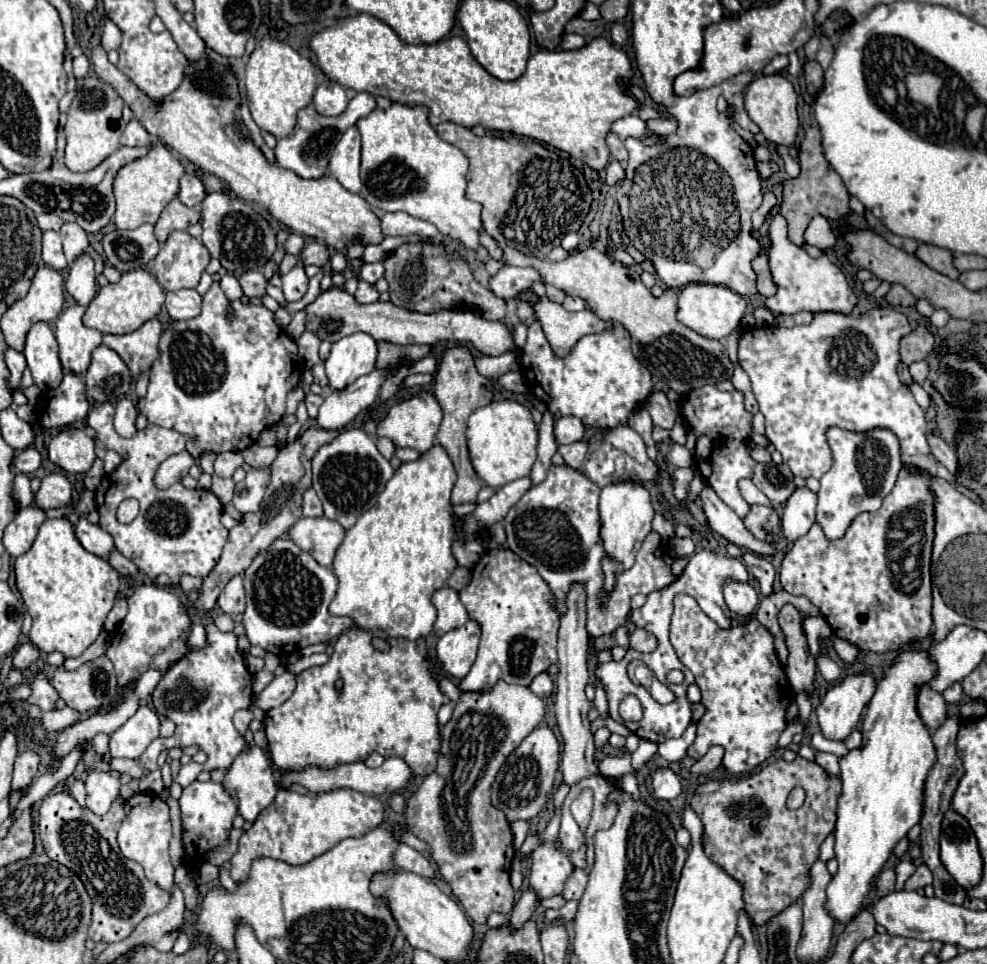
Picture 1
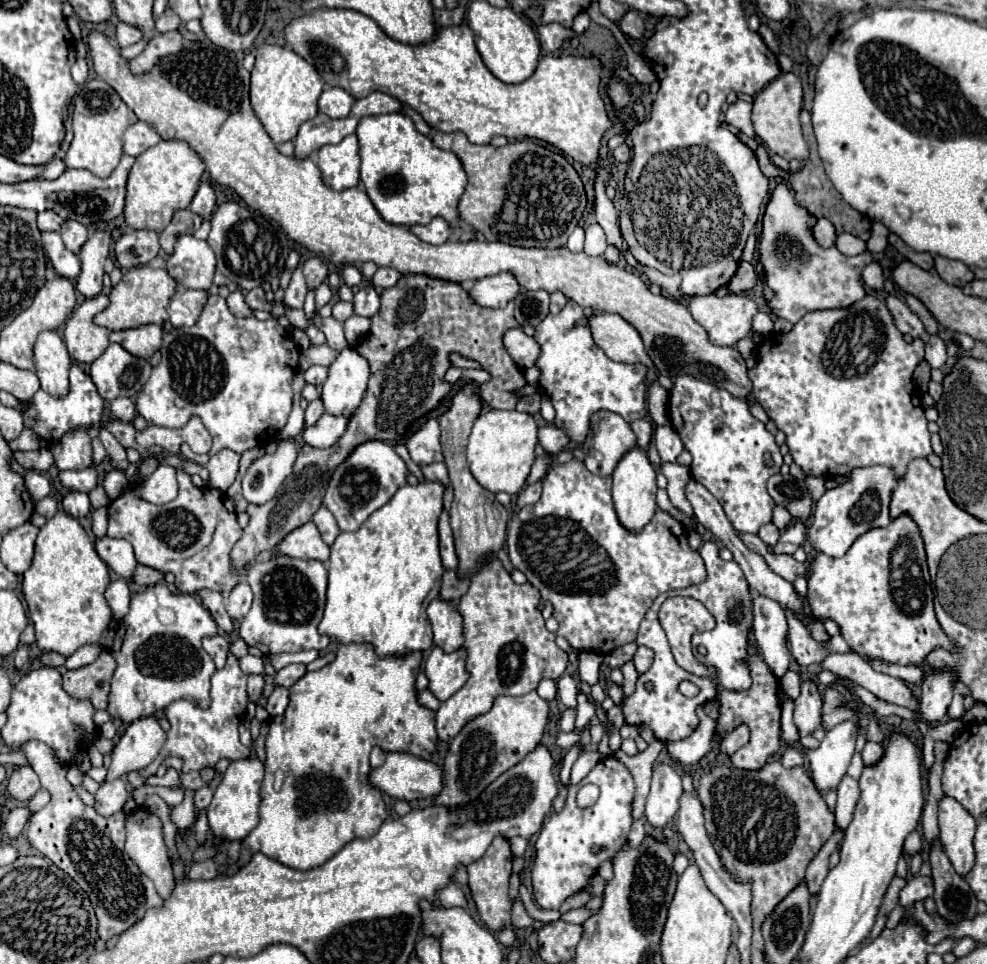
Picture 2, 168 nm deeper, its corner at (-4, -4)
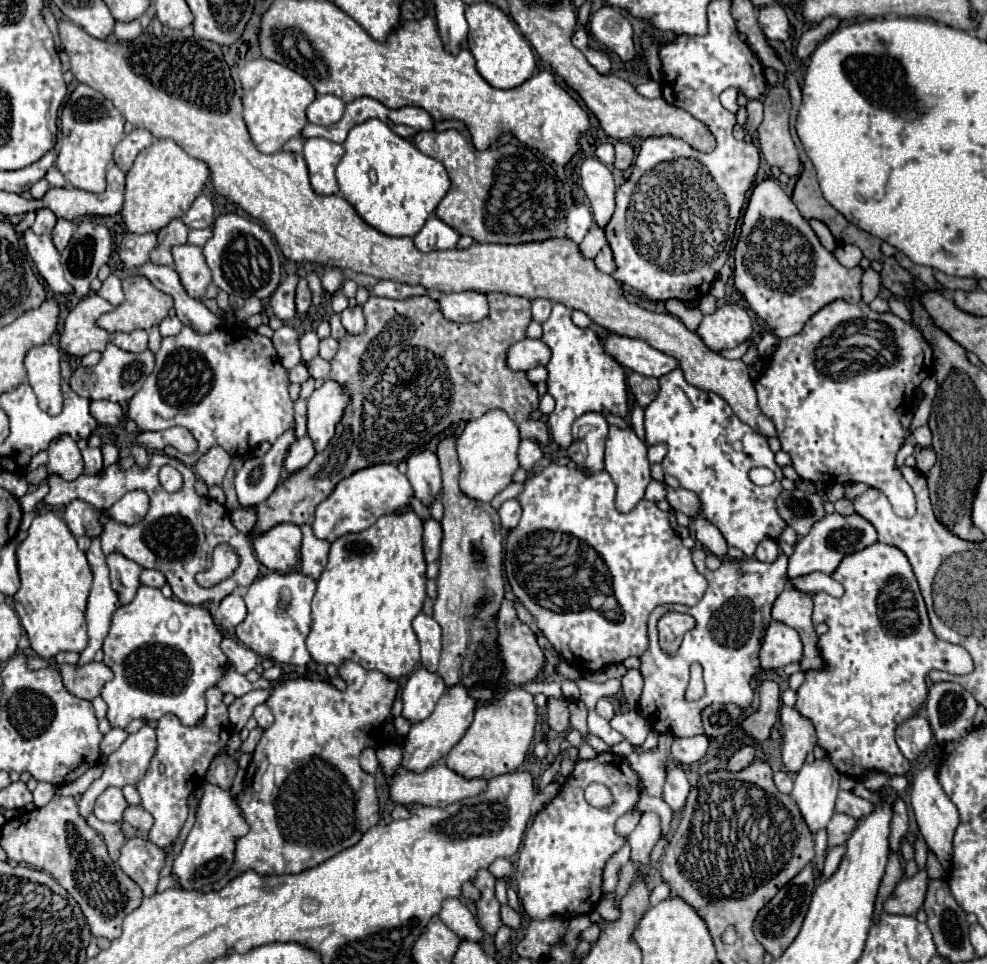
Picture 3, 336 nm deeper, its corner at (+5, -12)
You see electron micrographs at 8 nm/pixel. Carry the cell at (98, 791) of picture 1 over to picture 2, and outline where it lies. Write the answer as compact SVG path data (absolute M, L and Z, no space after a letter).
M124 780L104 782L104 784L100 784L94 798L96 798L96 802L94 802L96 812L102 816L112 816L112 814L120 812L128 800L126 782Z

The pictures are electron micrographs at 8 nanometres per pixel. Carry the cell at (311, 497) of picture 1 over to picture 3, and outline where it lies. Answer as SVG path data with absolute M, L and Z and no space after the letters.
M301 526L303 530L303 544L301 544L301 568L305 576L311 576L313 580L319 580L319 574L323 572L327 564L327 552L329 552L329 542L319 540L313 536L311 526Z

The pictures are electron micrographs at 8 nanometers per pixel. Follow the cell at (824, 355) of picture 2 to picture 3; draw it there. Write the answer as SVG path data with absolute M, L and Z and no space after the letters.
M835 300L831 304L827 304L827 308L821 308L807 324L805 328L791 336L791 338L783 338L779 342L777 352L767 360L763 374L759 376L759 380L755 382L757 388L757 396L759 396L759 408L763 410L763 414L777 426L779 430L779 442L783 452L787 452L793 460L793 468L797 470L797 474L803 480L821 480L825 484L829 484L829 480L833 484L837 482L863 482L869 484L877 490L880 490L889 498L893 510L897 516L901 518L911 518L915 514L915 494L911 492L911 486L903 480L901 472L895 468L895 454L901 448L901 442L907 436L907 430L901 426L901 416L907 410L907 406L911 404L915 390L919 388L919 384L929 378L933 374L933 356L931 356L931 348L927 344L927 340L923 338L923 334L919 332L919 328L913 322L905 322L899 316L891 314L891 312L873 312L865 302L857 302L857 304L849 304L843 300Z

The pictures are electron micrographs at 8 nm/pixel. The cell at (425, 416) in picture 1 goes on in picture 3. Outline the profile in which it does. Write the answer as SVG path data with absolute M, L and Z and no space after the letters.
M429 450L411 454L407 458L407 478L421 504L431 508L435 496L441 494L441 470L435 454Z

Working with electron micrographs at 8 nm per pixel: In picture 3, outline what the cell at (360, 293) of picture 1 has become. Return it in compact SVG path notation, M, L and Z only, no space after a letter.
M361 306L343 310L341 312L341 324L347 330L347 334L361 334L365 330L365 318L361 312Z

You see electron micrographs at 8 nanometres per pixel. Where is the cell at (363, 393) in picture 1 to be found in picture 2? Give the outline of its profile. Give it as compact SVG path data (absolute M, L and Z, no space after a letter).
M326 412L320 416L320 420L314 426L308 426L302 436L304 436L304 442L314 448L330 448L344 434L346 426L348 426L348 418L328 416Z

